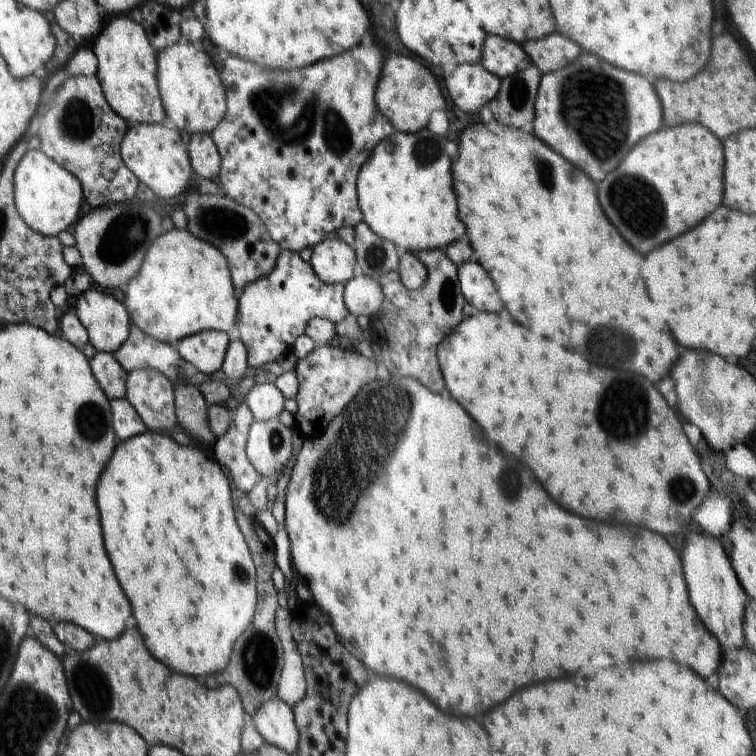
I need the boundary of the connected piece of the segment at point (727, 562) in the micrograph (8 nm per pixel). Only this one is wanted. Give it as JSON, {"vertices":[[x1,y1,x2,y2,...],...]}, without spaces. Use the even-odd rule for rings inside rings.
{"vertices":[[685,531,684,540,688,542,684,546,684,578,688,582,688,592,690,592,690,600,696,606,696,612,700,616,700,620,704,622,704,626,718,638,720,646,722,646,722,656,731,650,740,650,745,646,745,638,743,637,743,618,745,606,747,604,747,594,742,588,738,580,735,570,732,568,731,560,728,558,724,547,718,540,710,540,704,538,702,534,697,534,691,531]]}

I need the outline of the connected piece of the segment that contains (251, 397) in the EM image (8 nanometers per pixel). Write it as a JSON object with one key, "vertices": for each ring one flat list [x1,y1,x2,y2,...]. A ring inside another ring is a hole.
{"vertices":[[256,383,244,397,244,403,253,414,254,421,264,422,279,418,284,410,284,395,270,383]]}

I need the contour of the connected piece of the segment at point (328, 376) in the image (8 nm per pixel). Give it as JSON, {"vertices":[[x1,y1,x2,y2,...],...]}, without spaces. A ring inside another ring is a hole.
{"vertices":[[338,340,315,347,306,358,298,359,294,370,299,382,295,398,298,410,293,414,296,422,294,428,304,438,319,437,330,421,360,392,362,386,376,380,377,368,374,360,364,358]]}

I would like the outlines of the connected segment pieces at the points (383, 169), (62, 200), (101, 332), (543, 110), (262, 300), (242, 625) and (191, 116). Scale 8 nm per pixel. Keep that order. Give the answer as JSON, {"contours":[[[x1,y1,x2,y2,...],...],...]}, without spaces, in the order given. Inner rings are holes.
{"contours":[[[422,129,415,133,394,131,383,138,372,149,370,158,362,165,357,176,357,201,362,211,362,222,380,238,389,240,394,246,402,246,411,253,428,249,445,250,466,234,464,224,456,216,456,198,452,190,450,156,444,152,446,138,434,136]],[[28,149,22,155,14,171,13,187,16,210,38,234,56,238,59,232,68,231,70,225,80,219,80,206,84,200,80,181,40,149]],[[93,287,83,292,77,301,76,314,84,325,89,341,97,351,116,352,129,337,131,320,126,307,116,298,95,290]],[[582,52,560,70,544,73,535,98,533,132,562,158,602,182,634,144,663,126,663,112,648,78]],[[281,249,273,269,267,275,247,284,242,292,238,292,238,332,240,340,247,348,248,366,260,371,261,366,276,360,279,356,292,354,293,342,304,333,306,323,312,317,322,317,333,323,346,318,349,312,344,304,344,287,345,285,340,283,329,285,322,282,313,271,312,265,304,261,299,253]],[[146,430,142,434,125,441,119,441,117,444,114,456,110,458,108,466,104,468,104,472,98,480,96,502,98,502,98,510,100,510,100,524,102,524,104,546,106,546,108,558,112,562,112,568,116,572,116,578,118,578,124,594,128,594,128,600,132,604,132,614,136,618,138,630,142,632,144,644,158,662,170,666,172,670,176,670,180,674,208,676,208,674,222,672,230,660,234,640,248,628,248,624,256,612,256,603,258,602,257,574,254,570,254,564,252,564,252,558,250,558,250,550,246,546,246,540,236,526,230,482,228,482,226,474,222,472,222,468,218,466,216,459,207,450,188,445,178,446,171,434]],[[180,40,157,53,156,78,167,123,190,135,211,134,224,118,226,91,219,72,206,52,188,40]]]}

